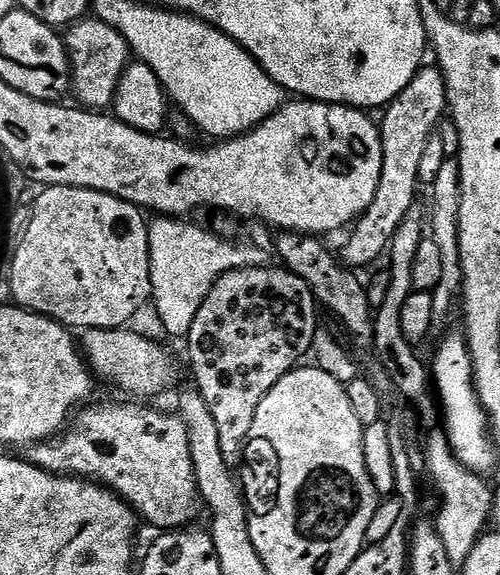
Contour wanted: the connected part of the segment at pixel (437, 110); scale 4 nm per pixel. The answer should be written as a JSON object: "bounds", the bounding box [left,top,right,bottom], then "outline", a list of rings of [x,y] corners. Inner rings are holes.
{"bounds":[342,67,448,270],"outline":[[[422,67],[416,72],[414,79],[410,79],[408,86],[384,109],[384,120],[379,122],[380,138],[382,139],[382,175],[378,175],[378,191],[374,191],[374,203],[370,203],[370,207],[363,215],[356,218],[351,226],[350,232],[352,234],[345,239],[344,253],[342,252],[344,264],[353,270],[363,270],[363,265],[372,265],[379,257],[381,260],[387,254],[402,219],[406,219],[406,215],[417,204],[416,189],[421,188],[418,179],[418,166],[426,147],[426,139],[430,139],[437,132],[436,124],[443,117],[445,120],[448,108],[444,74],[440,72],[439,68],[428,68]]]}

